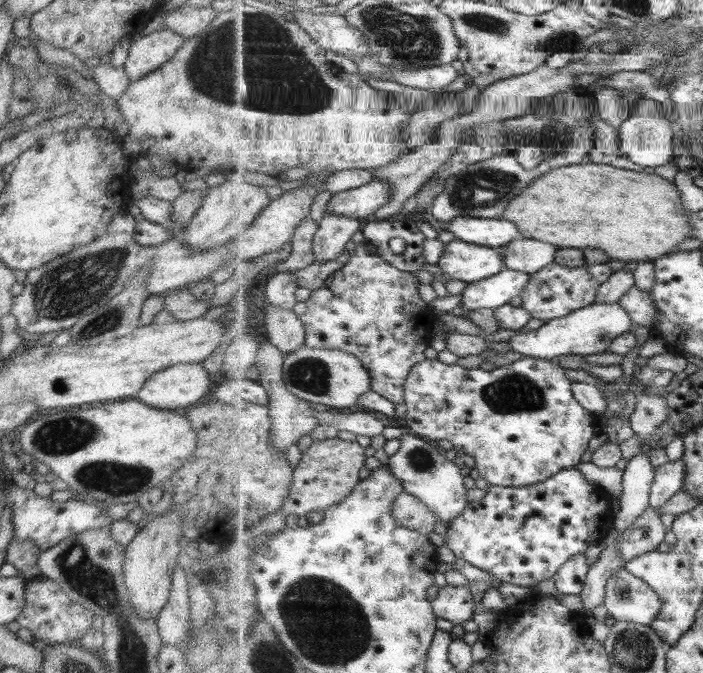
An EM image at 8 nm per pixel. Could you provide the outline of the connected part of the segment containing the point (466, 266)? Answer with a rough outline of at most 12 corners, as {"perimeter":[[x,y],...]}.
{"perimeter":[[454,239],[437,262],[474,283],[505,268],[502,249]]}

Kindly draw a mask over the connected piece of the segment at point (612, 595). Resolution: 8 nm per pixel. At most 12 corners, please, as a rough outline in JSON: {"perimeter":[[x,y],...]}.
{"perimeter":[[623,568],[604,606],[616,621],[649,626],[663,601]]}

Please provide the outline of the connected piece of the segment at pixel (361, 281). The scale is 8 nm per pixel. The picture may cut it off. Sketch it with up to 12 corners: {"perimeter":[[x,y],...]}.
{"perimeter":[[364,240],[294,311],[403,404],[439,316]]}

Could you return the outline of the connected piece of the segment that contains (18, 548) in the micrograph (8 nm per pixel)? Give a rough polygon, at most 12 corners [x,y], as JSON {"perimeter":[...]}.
{"perimeter":[[12,539],[5,563],[24,581],[43,578],[35,567],[41,550],[33,542]]}

